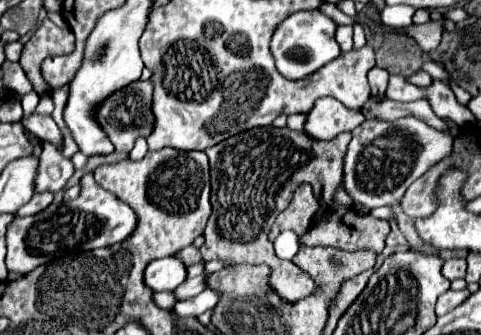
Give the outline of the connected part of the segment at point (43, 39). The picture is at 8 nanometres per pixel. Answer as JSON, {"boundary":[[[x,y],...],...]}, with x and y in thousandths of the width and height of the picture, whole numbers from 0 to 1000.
{"boundary":[[[102,51],[85,63],[69,110],[48,134],[40,188],[81,284],[106,284],[106,260],[85,224],[85,188],[106,164],[139,164],[152,146],[156,146],[156,104],[148,93],[123,87]]]}

